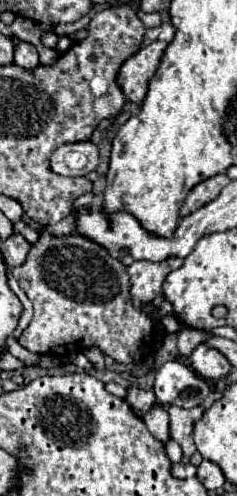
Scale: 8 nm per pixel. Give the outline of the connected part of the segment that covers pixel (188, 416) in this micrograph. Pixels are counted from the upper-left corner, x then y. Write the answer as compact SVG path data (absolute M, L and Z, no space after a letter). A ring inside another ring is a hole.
M177 405L169 407L169 419L171 419L171 439L177 441L183 449L183 461L189 463L189 457L195 451L195 443L193 443L193 425L195 421L199 421L199 417L203 415L201 407L195 409L183 409Z

